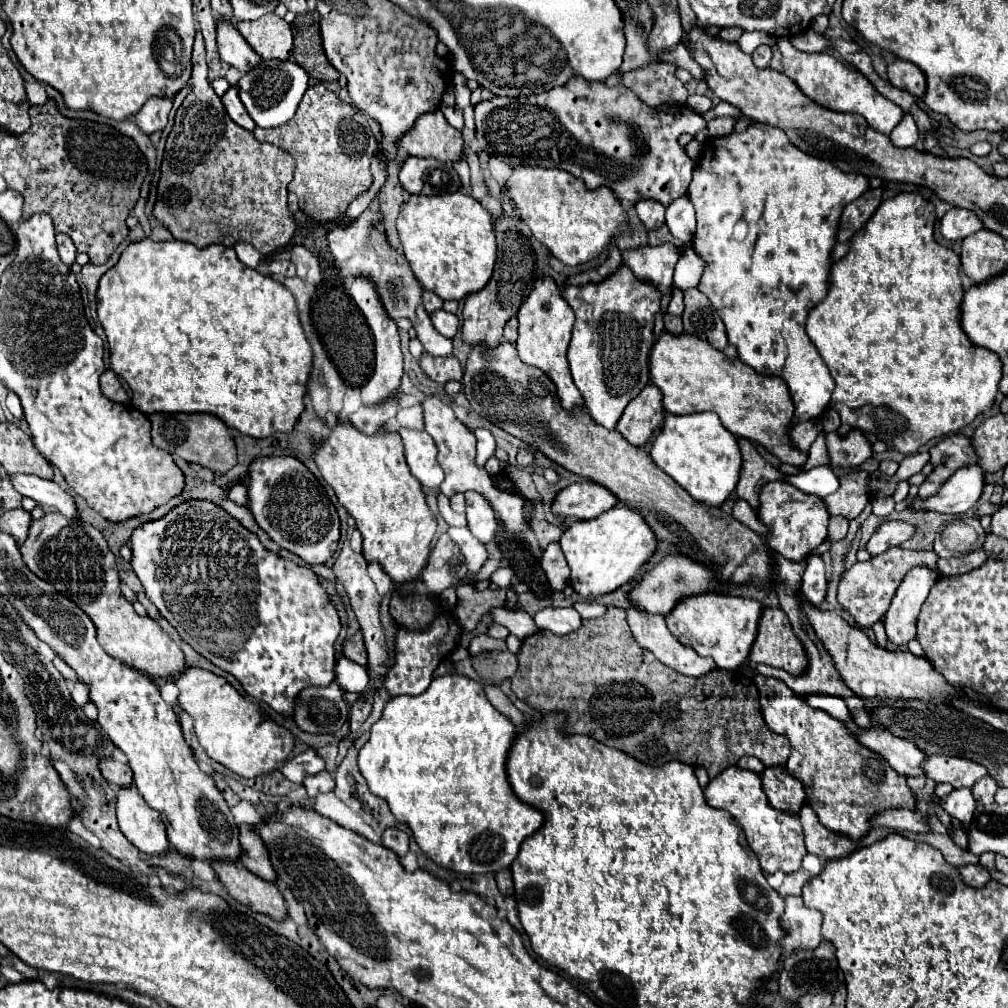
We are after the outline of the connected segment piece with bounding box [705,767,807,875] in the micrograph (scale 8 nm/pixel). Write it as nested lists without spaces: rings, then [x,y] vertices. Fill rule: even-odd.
[[[739,767],[725,769],[715,779],[709,781],[705,787],[705,799],[711,807],[723,809],[731,813],[741,829],[747,835],[749,847],[759,857],[759,865],[765,875],[783,871],[783,873],[795,873],[801,867],[803,857],[807,855],[805,843],[803,843],[803,827],[799,823],[799,817],[793,813],[777,811],[769,805],[763,789],[761,789],[761,777],[753,771],[745,771]]]

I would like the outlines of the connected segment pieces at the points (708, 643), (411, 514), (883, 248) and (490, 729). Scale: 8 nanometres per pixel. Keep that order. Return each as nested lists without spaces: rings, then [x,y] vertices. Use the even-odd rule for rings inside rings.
[[[699,593],[679,599],[665,615],[665,623],[683,645],[695,649],[701,657],[713,657],[719,669],[733,671],[749,657],[749,649],[757,633],[759,613],[761,605],[757,601],[719,593]]]
[[[337,419],[335,425],[327,425],[329,437],[313,443],[313,459],[323,475],[323,479],[335,489],[339,503],[355,517],[357,529],[363,535],[363,555],[367,561],[379,561],[383,571],[401,587],[401,593],[407,595],[413,589],[413,583],[421,577],[423,567],[427,565],[427,557],[431,551],[431,541],[437,529],[437,521],[431,515],[425,493],[421,485],[411,477],[405,455],[403,455],[403,441],[401,435],[395,431],[377,431],[373,435],[361,433],[357,427],[351,425],[349,419]]]
[[[899,193],[899,195],[883,201],[879,205],[879,209],[875,211],[875,215],[865,223],[865,227],[853,235],[849,253],[843,259],[839,259],[837,263],[833,263],[829,293],[827,293],[825,301],[821,301],[809,313],[809,319],[807,319],[807,335],[813,341],[813,345],[817,347],[819,355],[823,357],[823,361],[829,367],[831,377],[835,379],[835,385],[837,385],[833,391],[833,397],[831,397],[831,409],[835,409],[841,415],[841,423],[847,423],[853,429],[859,429],[865,433],[873,433],[883,443],[889,441],[891,447],[903,455],[921,451],[929,441],[939,439],[939,435],[959,433],[963,427],[973,423],[973,419],[977,415],[981,415],[983,411],[989,411],[995,403],[997,387],[1001,381],[1001,369],[1003,369],[1001,359],[995,353],[991,353],[989,349],[973,345],[959,325],[959,303],[961,303],[961,295],[963,295],[963,285],[961,285],[961,277],[959,277],[961,261],[959,261],[959,255],[955,255],[951,249],[939,245],[933,239],[933,225],[935,225],[935,209],[929,201],[925,201],[917,193]]]
[[[445,675],[445,677],[437,677],[431,681],[429,689],[417,697],[411,695],[401,695],[401,697],[391,697],[383,709],[383,715],[377,723],[373,723],[371,727],[371,737],[369,741],[359,749],[359,757],[357,757],[357,765],[359,771],[363,773],[369,791],[375,793],[377,797],[381,797],[383,801],[387,801],[393,817],[401,823],[407,823],[415,835],[415,841],[419,845],[419,849],[433,859],[437,865],[445,867],[445,869],[453,869],[457,873],[497,873],[501,869],[507,869],[513,859],[517,857],[519,845],[523,843],[525,837],[533,835],[541,825],[543,825],[543,815],[541,811],[537,811],[535,807],[519,801],[515,797],[515,793],[511,791],[507,777],[505,777],[505,759],[507,759],[507,751],[511,747],[511,741],[515,739],[515,727],[511,725],[511,721],[507,717],[503,717],[485,697],[483,693],[483,685],[477,681],[471,681],[467,677],[461,675]]]

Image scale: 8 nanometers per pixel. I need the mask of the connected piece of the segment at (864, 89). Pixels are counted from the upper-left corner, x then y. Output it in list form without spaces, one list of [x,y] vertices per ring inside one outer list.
[[[777,39],[777,47],[783,53],[783,73],[799,87],[799,91],[803,95],[807,95],[811,101],[831,109],[831,111],[839,111],[839,113],[859,113],[867,119],[867,123],[879,131],[889,135],[897,123],[903,117],[903,109],[899,105],[895,105],[893,101],[889,101],[887,97],[883,97],[869,79],[865,79],[859,71],[839,63],[835,57],[827,55],[827,53],[803,53],[797,51],[789,39]]]

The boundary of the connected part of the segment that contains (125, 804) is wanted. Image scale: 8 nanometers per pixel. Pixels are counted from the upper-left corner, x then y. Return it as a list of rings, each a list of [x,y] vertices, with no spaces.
[[[137,789],[117,791],[117,819],[123,835],[139,851],[149,855],[165,855],[169,851],[165,823],[155,809],[147,807]]]

